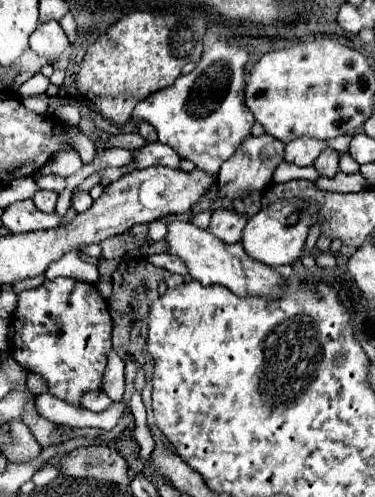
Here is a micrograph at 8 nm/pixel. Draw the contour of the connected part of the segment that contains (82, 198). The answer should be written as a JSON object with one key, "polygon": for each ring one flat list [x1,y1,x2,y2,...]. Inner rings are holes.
{"polygon":[[76,192,74,196,72,196,72,208,76,210,76,212,84,212,84,210,88,210,90,206,92,206,92,196,88,194,88,192]]}

